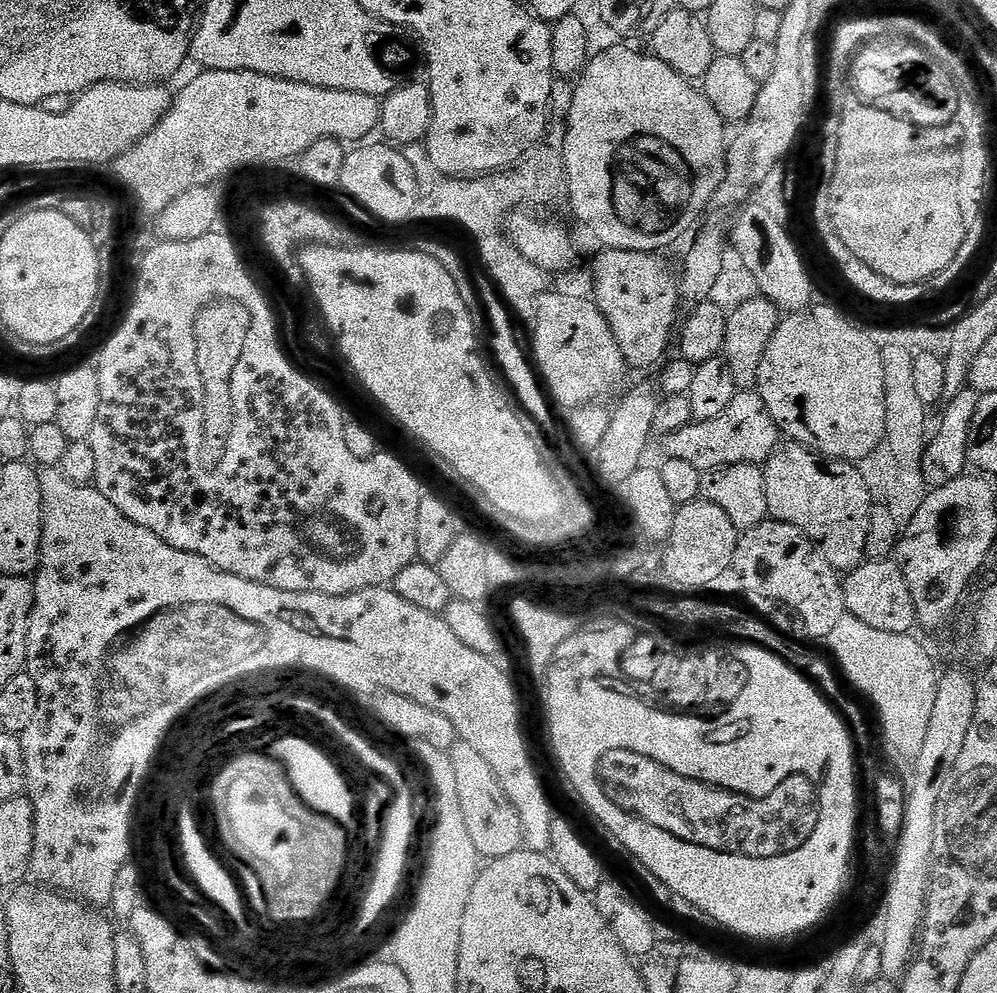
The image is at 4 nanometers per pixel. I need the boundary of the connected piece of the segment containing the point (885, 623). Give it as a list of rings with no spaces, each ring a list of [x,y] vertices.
[[[865,559],[863,564],[859,564],[857,568],[853,568],[851,572],[843,577],[842,583],[846,612],[853,615],[854,618],[858,618],[859,621],[889,634],[906,635],[917,627],[914,598],[910,598],[910,586],[906,586],[906,578],[895,559]]]

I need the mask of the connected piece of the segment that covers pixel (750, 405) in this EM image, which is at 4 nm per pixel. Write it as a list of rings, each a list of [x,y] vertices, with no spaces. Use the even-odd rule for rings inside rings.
[[[755,390],[737,391],[734,402],[722,410],[716,418],[698,420],[682,426],[674,434],[663,437],[663,455],[667,458],[679,458],[682,462],[690,462],[690,466],[698,466],[701,474],[738,464],[768,463],[768,459],[778,447],[778,429],[770,410],[766,410],[766,402],[762,402],[759,392]]]

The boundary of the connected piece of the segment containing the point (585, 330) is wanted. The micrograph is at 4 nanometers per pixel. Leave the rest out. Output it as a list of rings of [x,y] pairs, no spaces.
[[[549,290],[545,297],[539,300],[534,320],[536,320],[536,329],[532,332],[533,353],[531,352],[531,355],[534,357],[535,367],[546,385],[551,399],[557,405],[560,403],[568,404],[567,406],[579,406],[599,401],[603,397],[600,396],[603,392],[608,392],[623,382],[624,372],[626,373],[624,355],[622,350],[618,350],[618,342],[614,338],[606,318],[596,309],[595,303],[591,299],[583,300],[580,296],[567,296],[564,292]]]

